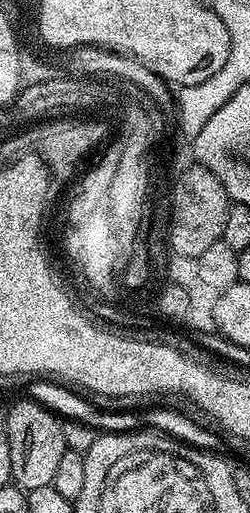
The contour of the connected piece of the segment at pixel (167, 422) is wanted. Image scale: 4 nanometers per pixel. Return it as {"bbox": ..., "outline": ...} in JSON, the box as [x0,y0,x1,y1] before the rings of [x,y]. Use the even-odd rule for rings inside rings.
{"bbox":[28,379,220,451],"outline":[[[37,379],[29,389],[28,396],[34,401],[42,404],[49,411],[57,414],[60,418],[69,421],[78,421],[82,426],[90,427],[92,430],[103,433],[127,434],[129,431],[137,430],[156,430],[160,434],[170,435],[171,438],[178,439],[190,446],[195,446],[200,450],[217,451],[220,450],[220,439],[209,429],[196,423],[189,416],[165,407],[153,407],[141,411],[125,411],[123,413],[103,412],[79,394],[76,390],[69,388],[61,383],[56,383],[47,379]],[[56,383],[57,385],[53,384]],[[79,394],[79,395],[77,395]]]}

